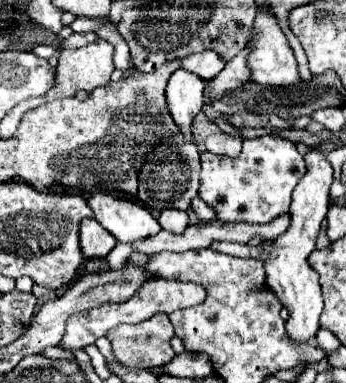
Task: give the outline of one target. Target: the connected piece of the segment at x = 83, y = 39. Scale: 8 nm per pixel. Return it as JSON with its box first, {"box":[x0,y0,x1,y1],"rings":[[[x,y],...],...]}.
{"box":[63,32,99,48],"rings":[[[87,32],[87,34],[71,34],[67,40],[63,40],[63,48],[75,48],[75,46],[85,46],[93,40],[99,40],[97,34]]]}

